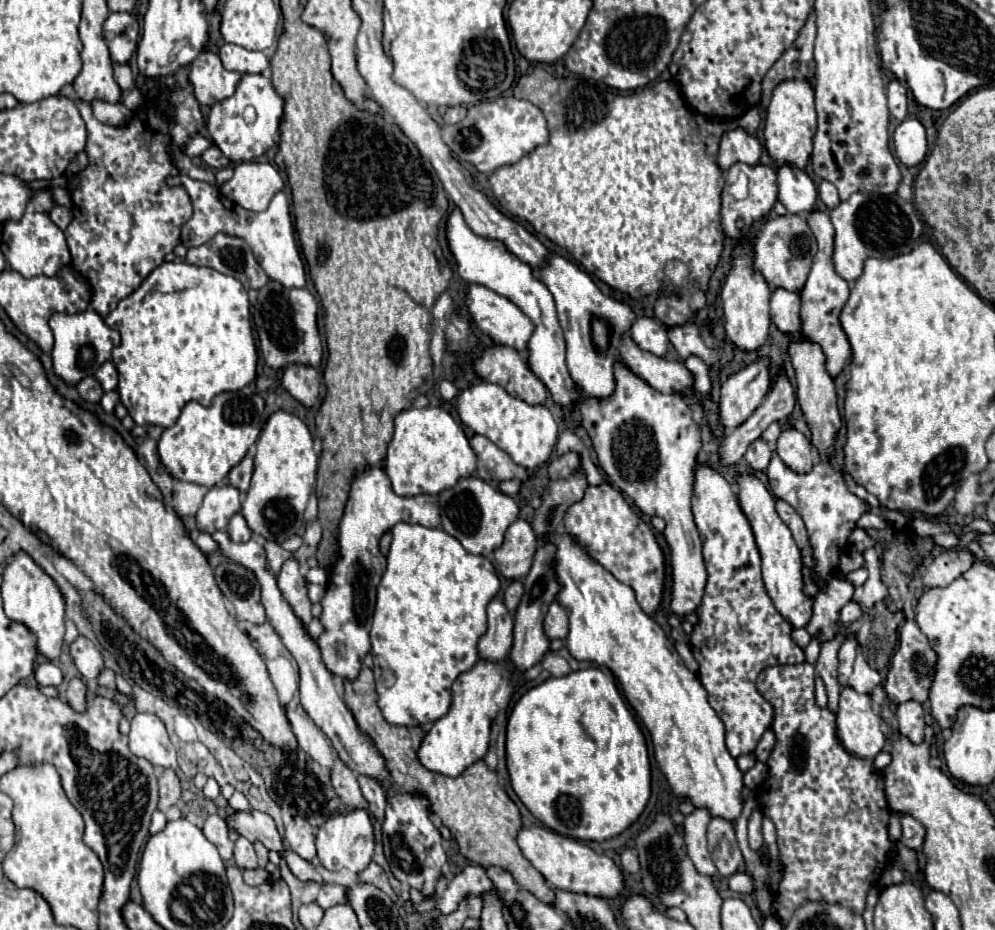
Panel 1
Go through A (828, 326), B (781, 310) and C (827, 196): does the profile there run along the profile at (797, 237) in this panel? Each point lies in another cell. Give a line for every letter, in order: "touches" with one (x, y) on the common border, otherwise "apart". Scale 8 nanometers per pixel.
A: touches (815, 251)
B: touches (786, 289)
C: apart

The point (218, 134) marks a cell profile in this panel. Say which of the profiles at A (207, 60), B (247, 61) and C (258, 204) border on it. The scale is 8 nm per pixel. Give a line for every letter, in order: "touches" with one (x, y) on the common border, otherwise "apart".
A: touches (229, 95)
B: touches (253, 73)
C: touches (247, 161)

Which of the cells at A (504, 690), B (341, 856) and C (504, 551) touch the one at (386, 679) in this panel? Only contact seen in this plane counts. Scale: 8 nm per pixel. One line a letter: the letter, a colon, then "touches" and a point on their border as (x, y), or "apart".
A: touches (451, 690)
B: apart
C: touches (494, 566)

